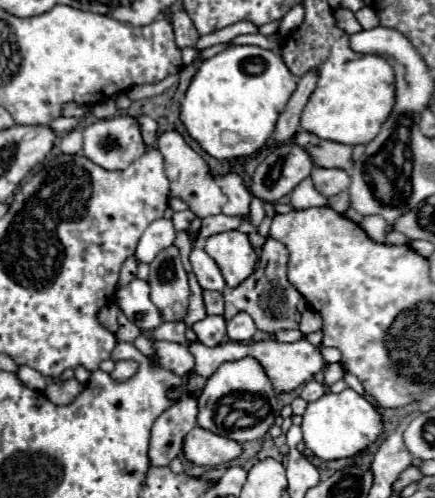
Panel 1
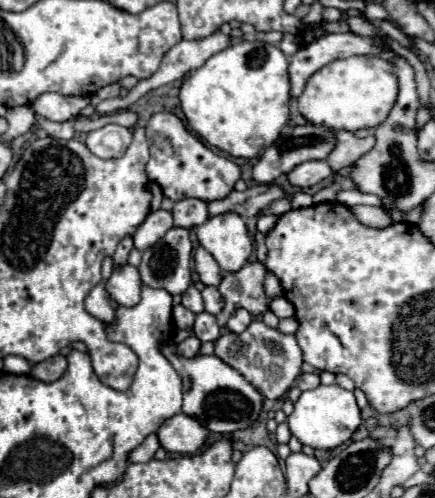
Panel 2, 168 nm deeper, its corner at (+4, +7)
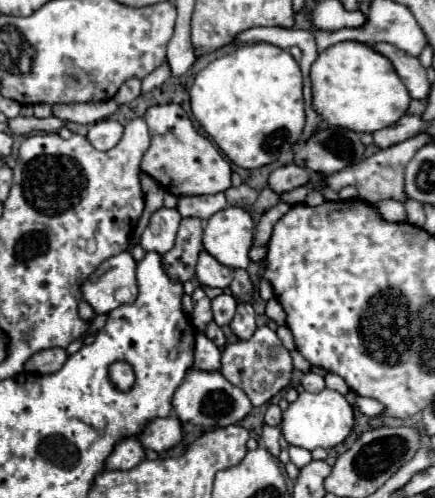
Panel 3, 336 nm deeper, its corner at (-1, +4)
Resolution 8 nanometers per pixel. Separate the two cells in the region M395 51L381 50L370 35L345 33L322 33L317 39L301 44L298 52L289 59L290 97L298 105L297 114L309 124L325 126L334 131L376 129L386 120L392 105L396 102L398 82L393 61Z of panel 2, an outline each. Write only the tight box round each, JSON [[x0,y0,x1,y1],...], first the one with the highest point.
[[289,31,398,103],[295,55,397,133]]

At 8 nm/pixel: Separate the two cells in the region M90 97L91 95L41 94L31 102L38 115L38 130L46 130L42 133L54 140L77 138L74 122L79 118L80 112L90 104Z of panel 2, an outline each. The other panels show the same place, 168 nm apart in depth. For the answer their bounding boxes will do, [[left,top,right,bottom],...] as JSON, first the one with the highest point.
[[31,93,91,122],[37,117,77,140]]

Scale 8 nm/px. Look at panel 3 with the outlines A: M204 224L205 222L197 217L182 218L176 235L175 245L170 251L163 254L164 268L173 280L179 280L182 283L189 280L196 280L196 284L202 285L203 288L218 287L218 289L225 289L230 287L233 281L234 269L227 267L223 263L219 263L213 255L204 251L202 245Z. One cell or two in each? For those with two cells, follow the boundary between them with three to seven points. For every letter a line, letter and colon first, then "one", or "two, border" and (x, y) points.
A: two, border (203, 250), (197, 257), (194, 279)

